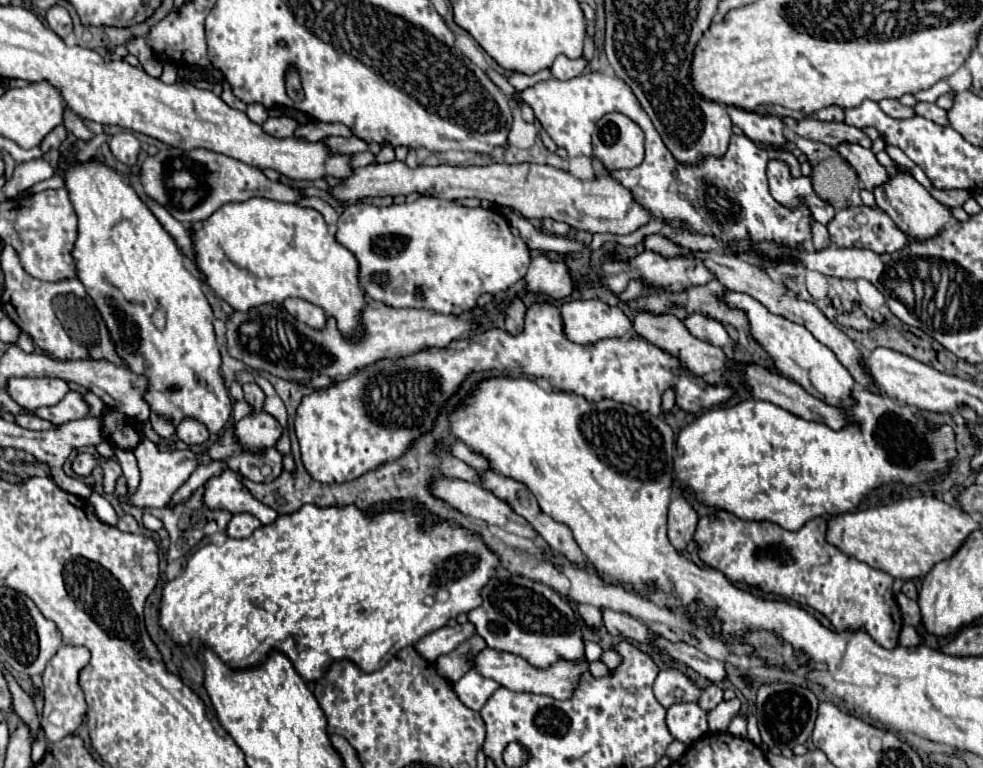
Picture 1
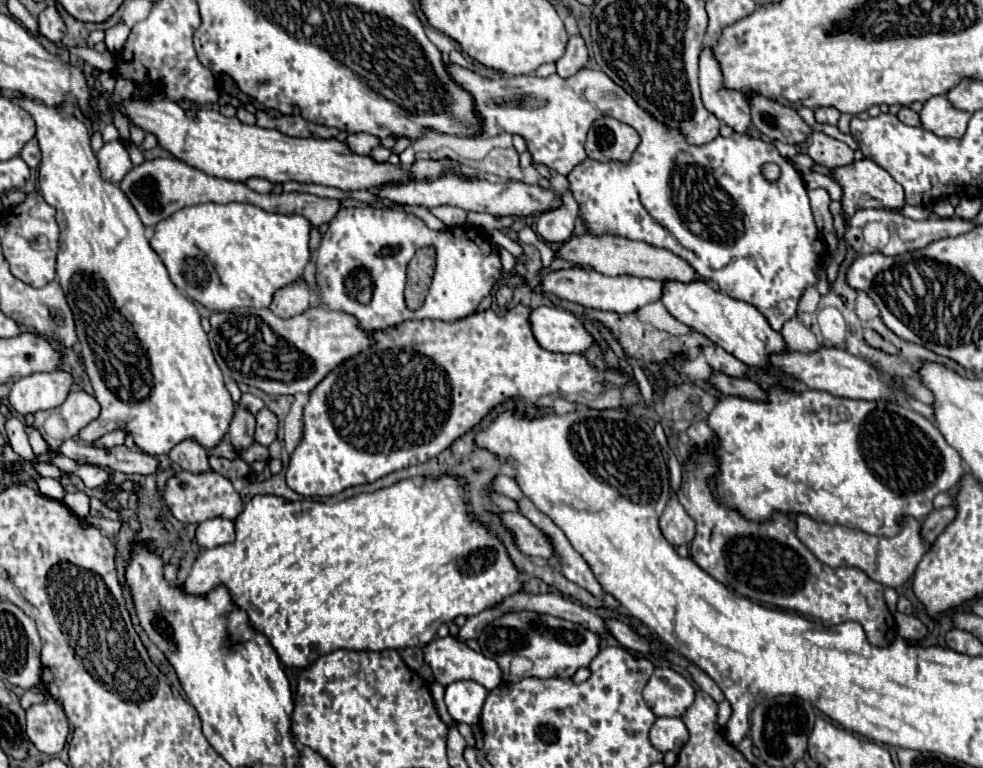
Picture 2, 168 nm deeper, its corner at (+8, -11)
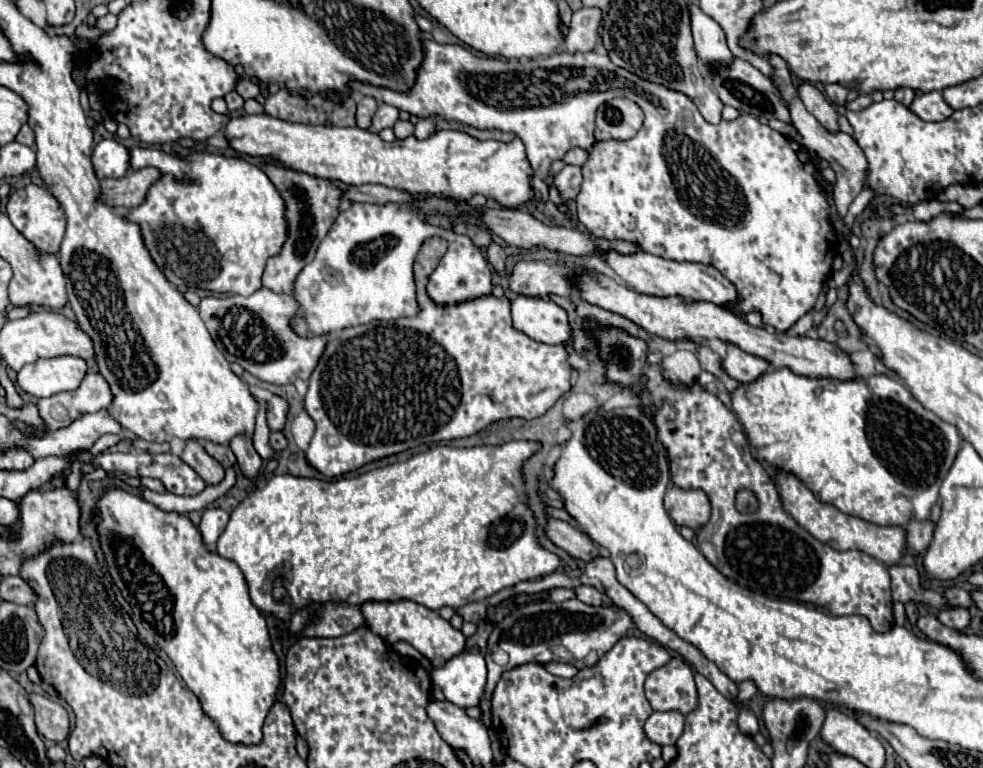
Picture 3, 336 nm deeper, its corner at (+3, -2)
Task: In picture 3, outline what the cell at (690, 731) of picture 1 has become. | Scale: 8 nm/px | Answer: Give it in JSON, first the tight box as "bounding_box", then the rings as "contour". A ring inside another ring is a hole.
{"bounding_box":[643,711,685,745],"contour":[[[653,711],[643,725],[645,735],[657,745],[675,745],[683,731],[685,717],[679,711]]]}

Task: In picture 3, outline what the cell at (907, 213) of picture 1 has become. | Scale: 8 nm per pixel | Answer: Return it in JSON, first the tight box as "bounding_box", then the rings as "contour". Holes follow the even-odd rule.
{"bounding_box":[767,55,867,219],"contour":[[[767,55],[767,61],[769,65],[773,67],[773,85],[777,87],[781,99],[787,101],[789,105],[789,115],[791,115],[791,123],[793,127],[799,131],[801,135],[801,143],[815,151],[819,157],[823,157],[825,161],[829,161],[829,165],[835,169],[837,173],[837,181],[835,181],[835,191],[833,191],[833,203],[835,203],[835,209],[837,209],[837,217],[843,219],[851,201],[861,193],[863,185],[865,185],[865,169],[867,169],[867,159],[865,155],[861,153],[859,145],[855,143],[855,139],[843,131],[825,131],[825,127],[821,127],[821,123],[817,123],[817,119],[805,109],[805,105],[801,103],[799,95],[797,95],[797,89],[793,85],[793,79],[791,79],[791,73],[789,73],[789,67],[787,63],[779,57],[779,55]]]}

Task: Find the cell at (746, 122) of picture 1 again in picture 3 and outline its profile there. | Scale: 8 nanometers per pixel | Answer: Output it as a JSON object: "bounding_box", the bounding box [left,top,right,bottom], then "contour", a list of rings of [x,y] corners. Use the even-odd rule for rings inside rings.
{"bounding_box":[689,3,733,67],"contour":[[[695,3],[689,5],[689,19],[691,19],[693,43],[699,59],[709,67],[729,65],[733,59],[733,53],[727,47],[721,25],[709,15],[705,15]]]}

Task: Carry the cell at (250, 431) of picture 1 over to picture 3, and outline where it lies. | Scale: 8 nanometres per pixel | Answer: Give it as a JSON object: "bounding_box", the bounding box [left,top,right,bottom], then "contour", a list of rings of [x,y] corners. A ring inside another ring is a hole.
{"bounding_box":[267,395,289,431],"contour":[[[273,395],[273,399],[267,403],[267,423],[271,431],[281,431],[285,427],[287,413],[289,413],[287,401],[279,395]]]}

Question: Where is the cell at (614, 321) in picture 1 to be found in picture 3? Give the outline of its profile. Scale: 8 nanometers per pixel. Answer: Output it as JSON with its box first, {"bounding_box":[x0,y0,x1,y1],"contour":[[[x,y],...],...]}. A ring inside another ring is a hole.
{"bounding_box":[511,295,571,345],"contour":[[[519,295],[511,301],[513,329],[547,345],[559,345],[571,339],[567,313],[553,301]]]}

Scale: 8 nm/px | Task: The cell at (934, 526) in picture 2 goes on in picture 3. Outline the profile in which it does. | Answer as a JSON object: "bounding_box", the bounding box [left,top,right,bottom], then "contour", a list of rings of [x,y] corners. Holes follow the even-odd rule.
{"bounding_box":[905,521,933,555],"contour":[[[911,521],[905,527],[907,533],[907,551],[911,555],[919,555],[925,553],[925,549],[929,547],[931,539],[933,539],[933,521]]]}

